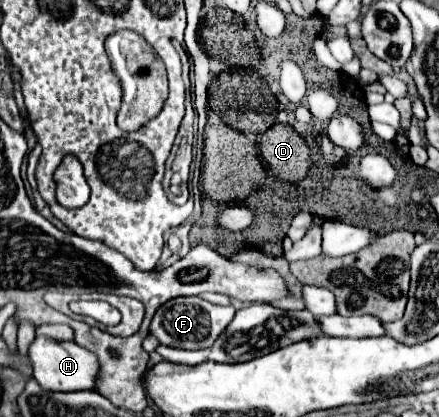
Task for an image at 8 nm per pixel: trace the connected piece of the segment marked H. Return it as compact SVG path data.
M35 337L35 341L29 347L29 361L35 367L33 377L45 391L81 391L81 389L93 389L95 375L99 369L97 357L79 347L77 343L57 343L49 337Z

